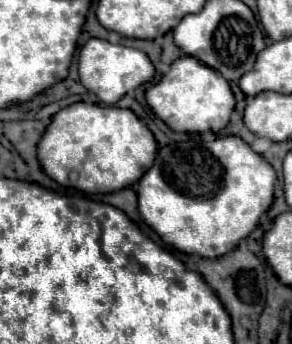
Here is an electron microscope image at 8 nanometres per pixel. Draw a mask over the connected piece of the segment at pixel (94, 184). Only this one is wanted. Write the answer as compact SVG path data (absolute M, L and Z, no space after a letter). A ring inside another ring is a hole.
M72 103L64 109L60 109L54 117L52 123L46 127L44 135L38 141L38 161L42 165L42 171L54 179L56 183L64 187L72 187L84 193L112 193L124 187L134 185L146 169L154 163L156 157L156 139L152 131L130 111L130 109L120 109L120 107L102 107L96 103Z

